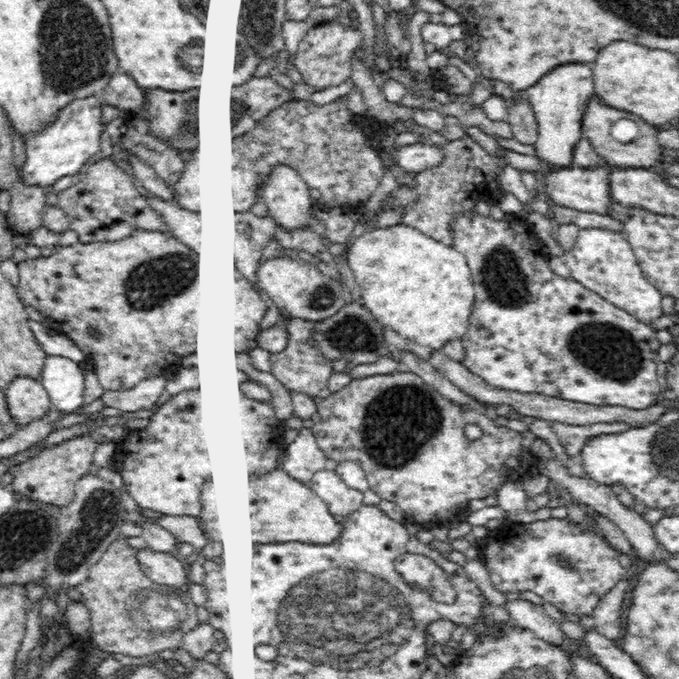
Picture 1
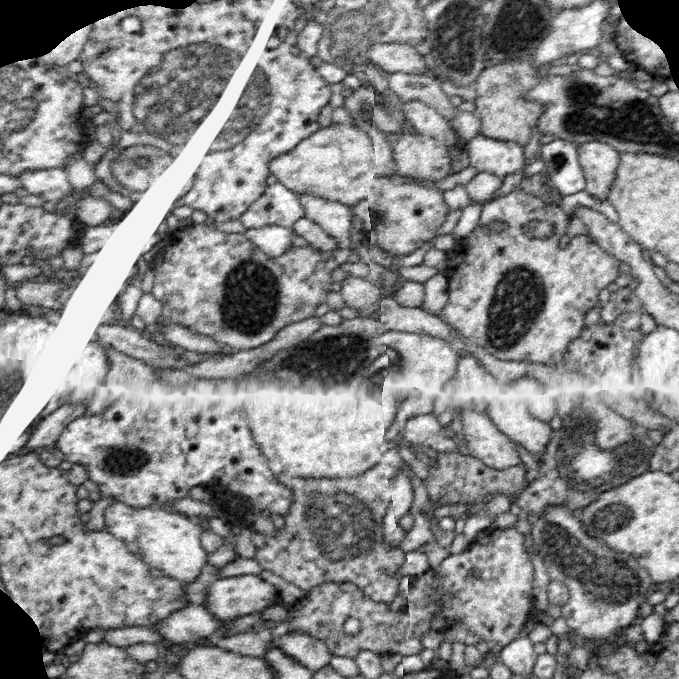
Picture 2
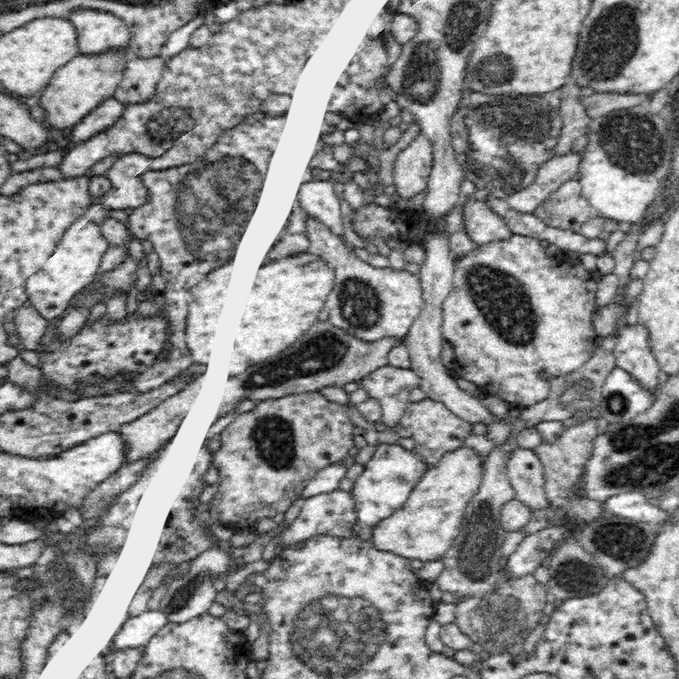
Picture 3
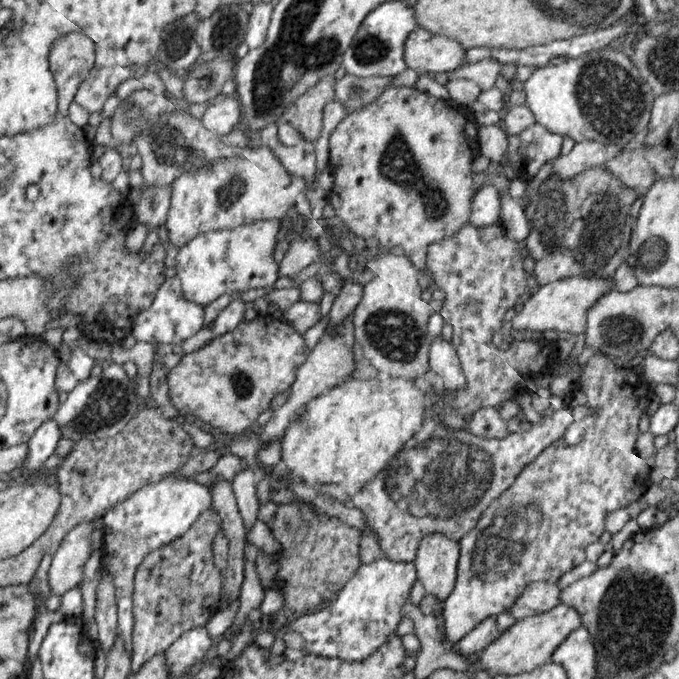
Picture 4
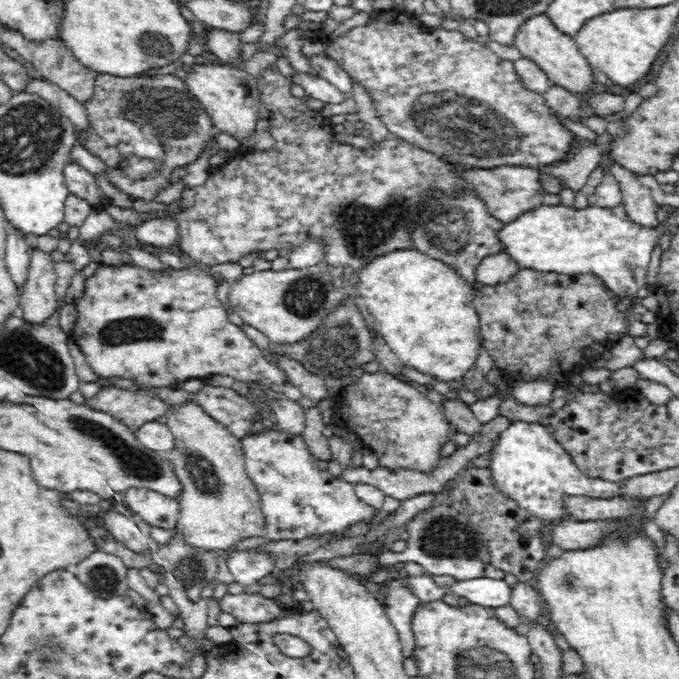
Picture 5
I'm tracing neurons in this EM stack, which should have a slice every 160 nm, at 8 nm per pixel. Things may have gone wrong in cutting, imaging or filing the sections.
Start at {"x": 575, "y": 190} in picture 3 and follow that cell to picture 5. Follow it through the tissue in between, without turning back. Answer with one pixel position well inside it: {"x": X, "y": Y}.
{"x": 81, "y": 182}

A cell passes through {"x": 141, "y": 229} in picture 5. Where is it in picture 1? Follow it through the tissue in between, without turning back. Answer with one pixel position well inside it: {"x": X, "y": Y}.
{"x": 334, "y": 151}

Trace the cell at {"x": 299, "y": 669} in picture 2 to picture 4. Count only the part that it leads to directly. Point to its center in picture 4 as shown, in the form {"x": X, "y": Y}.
{"x": 575, "y": 655}

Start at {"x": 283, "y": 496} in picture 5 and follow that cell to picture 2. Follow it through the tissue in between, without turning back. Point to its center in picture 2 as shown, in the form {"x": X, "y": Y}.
{"x": 333, "y": 219}

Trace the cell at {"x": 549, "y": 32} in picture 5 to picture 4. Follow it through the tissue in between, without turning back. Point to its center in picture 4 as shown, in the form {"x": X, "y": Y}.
{"x": 529, "y": 644}

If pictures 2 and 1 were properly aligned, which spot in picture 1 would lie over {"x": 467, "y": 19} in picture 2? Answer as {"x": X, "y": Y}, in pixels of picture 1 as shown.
{"x": 66, "y": 559}

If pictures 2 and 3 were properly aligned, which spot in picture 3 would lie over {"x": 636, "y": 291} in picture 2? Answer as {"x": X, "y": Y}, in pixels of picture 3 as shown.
{"x": 614, "y": 248}

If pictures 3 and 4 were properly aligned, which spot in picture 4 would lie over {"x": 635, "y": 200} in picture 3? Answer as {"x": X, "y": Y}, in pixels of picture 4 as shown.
{"x": 560, "y": 85}

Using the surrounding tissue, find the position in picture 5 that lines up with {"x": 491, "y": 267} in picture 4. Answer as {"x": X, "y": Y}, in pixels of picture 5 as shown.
{"x": 225, "y": 200}

